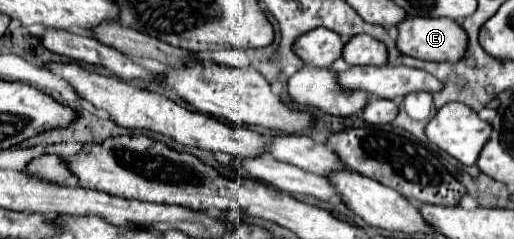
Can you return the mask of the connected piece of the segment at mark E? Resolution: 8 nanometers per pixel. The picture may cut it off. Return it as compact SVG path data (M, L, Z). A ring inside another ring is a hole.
M406 18L402 24L398 24L398 38L396 46L402 54L418 58L418 60L430 60L430 62L460 62L462 56L468 50L468 34L462 30L462 26L456 20L450 18Z

